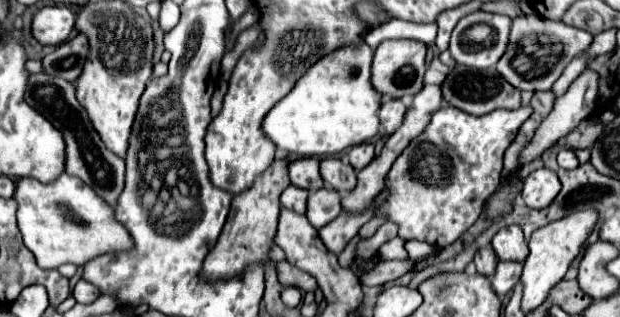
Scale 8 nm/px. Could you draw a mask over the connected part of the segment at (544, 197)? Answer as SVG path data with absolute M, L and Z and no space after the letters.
M539 168L525 178L521 196L529 208L545 208L555 200L559 190L561 182L557 178L557 172Z

